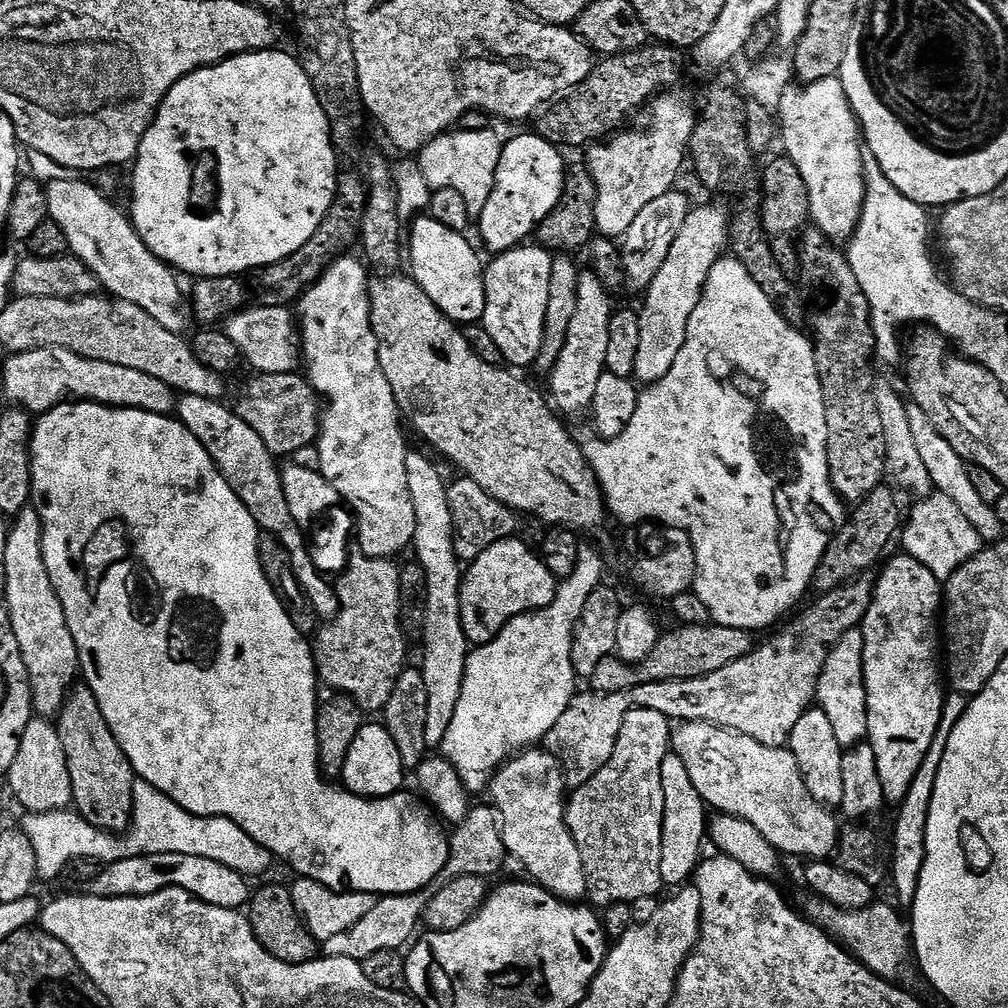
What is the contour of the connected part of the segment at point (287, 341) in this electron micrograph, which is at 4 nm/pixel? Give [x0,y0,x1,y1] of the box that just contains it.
[226,306,302,374]

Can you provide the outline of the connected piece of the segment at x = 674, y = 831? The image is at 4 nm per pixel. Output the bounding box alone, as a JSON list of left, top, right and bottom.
[662,754,706,886]

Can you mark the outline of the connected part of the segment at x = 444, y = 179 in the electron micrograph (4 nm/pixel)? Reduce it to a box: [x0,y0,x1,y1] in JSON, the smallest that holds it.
[418,128,502,218]

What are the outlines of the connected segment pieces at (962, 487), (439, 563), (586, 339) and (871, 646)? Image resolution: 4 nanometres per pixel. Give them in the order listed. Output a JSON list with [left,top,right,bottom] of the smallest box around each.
[[908,403,1006,542],[406,450,470,749],[550,271,614,417],[862,554,946,806]]

